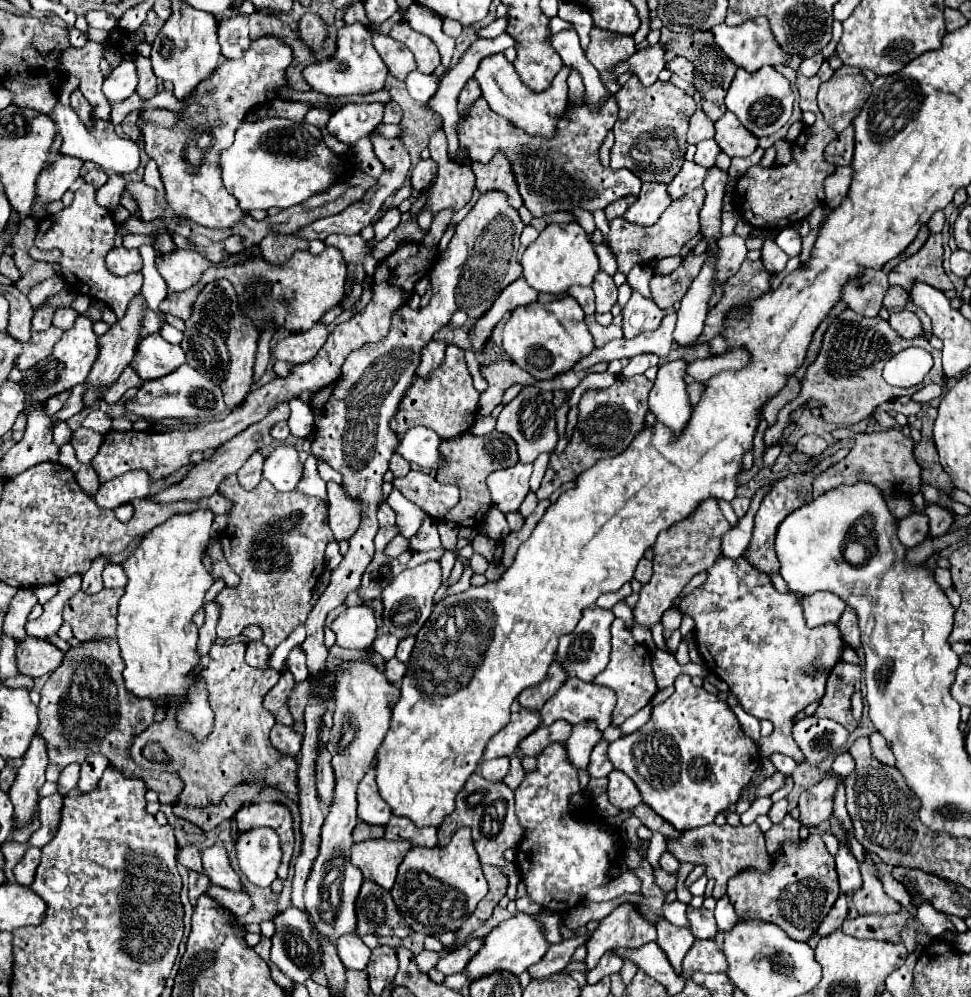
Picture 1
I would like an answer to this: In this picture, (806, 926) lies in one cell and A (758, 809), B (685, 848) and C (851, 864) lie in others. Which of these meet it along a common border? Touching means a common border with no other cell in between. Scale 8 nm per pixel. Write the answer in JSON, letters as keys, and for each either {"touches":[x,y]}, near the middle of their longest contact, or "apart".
{"A":"apart","B":{"touches":[748,869]},"C":{"touches":[836,874]}}

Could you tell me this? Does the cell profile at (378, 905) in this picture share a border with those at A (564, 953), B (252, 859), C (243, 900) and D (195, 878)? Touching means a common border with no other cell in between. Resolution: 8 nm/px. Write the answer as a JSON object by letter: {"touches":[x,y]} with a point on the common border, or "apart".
{"A":"apart","B":"apart","C":"apart","D":"apart"}

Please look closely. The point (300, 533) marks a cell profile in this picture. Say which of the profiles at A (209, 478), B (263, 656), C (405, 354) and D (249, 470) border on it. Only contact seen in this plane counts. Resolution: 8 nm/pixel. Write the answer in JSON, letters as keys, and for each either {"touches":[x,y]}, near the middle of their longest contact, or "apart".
{"A":{"touches":[223,478]},"B":{"touches":[266,645]},"C":{"touches":[308,614]},"D":{"touches":[245,488]}}

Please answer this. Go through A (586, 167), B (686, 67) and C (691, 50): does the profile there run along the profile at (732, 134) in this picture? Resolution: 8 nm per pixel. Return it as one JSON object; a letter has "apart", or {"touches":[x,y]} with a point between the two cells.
{"A":"apart","B":"apart","C":{"touches":[721,116]}}

